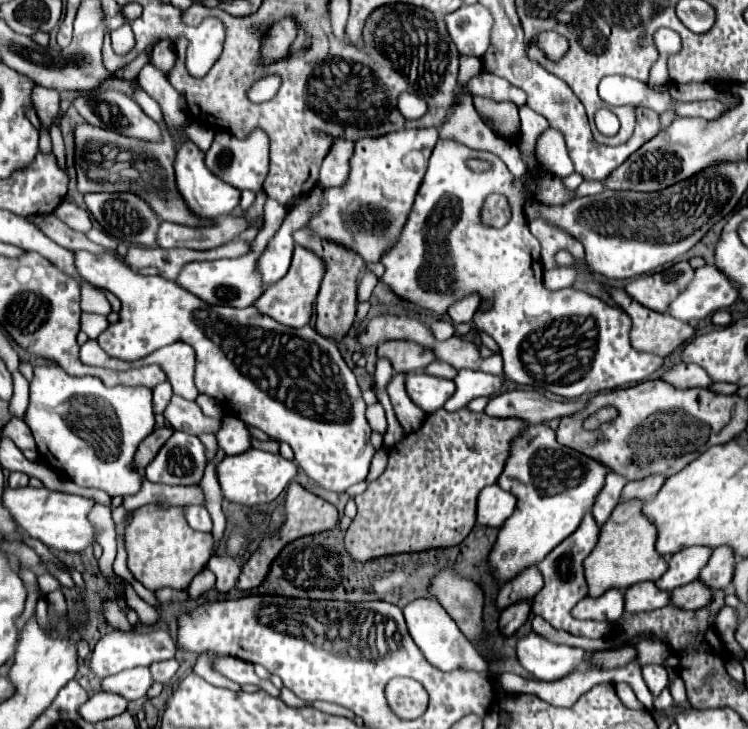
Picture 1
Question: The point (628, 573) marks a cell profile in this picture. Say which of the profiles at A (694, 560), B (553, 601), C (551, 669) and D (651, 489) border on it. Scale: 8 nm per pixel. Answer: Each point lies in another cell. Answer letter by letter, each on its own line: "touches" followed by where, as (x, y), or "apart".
A: touches (664, 572)
B: touches (586, 557)
C: apart
D: touches (631, 499)

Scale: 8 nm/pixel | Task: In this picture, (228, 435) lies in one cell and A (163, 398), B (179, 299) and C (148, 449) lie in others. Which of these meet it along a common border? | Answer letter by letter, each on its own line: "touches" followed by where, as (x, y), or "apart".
A: apart
B: touches (239, 418)
C: apart

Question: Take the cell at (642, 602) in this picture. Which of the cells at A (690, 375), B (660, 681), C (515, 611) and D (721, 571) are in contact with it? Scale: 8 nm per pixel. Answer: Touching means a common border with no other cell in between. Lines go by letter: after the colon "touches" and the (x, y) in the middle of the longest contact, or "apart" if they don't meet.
A: apart
B: apart
C: apart
D: apart

